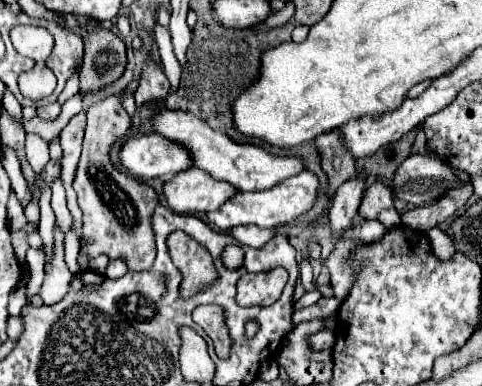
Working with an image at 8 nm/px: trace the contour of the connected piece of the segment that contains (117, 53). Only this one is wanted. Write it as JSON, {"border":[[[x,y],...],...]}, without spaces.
{"border":[[[97,28],[85,38],[81,92],[91,92],[115,82],[125,70],[125,42],[111,30]]]}

